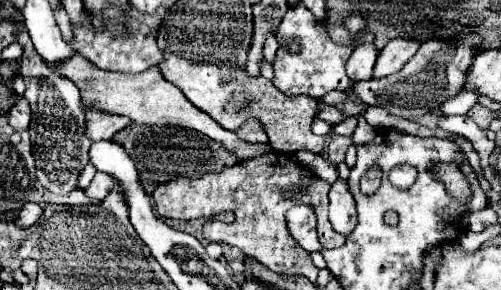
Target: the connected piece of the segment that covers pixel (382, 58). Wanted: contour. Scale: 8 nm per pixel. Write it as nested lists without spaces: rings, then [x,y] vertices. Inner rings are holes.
[[[405,38],[389,40],[377,56],[373,76],[383,78],[383,76],[399,72],[409,62],[409,58],[413,58],[417,48],[419,48],[419,42],[415,40],[405,40]]]

